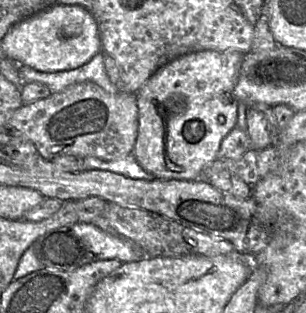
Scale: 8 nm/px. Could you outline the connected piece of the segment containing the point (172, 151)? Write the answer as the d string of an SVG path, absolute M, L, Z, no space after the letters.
M203 50L185 54L160 67L136 93L138 106L138 134L132 151L138 163L158 179L197 180L205 166L217 158L222 140L236 126L238 117L238 100L234 96L241 64L245 53L238 50L224 52Z

